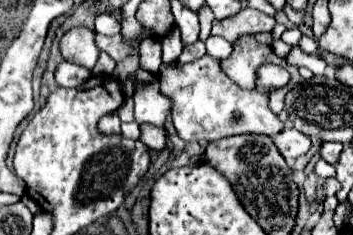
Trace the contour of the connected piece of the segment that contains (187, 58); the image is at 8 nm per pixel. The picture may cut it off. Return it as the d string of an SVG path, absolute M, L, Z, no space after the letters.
M196 41L194 45L184 47L184 51L182 51L182 55L180 55L178 61L180 61L180 63L192 63L192 61L204 57L204 55L206 55L206 47L204 47L204 43L202 43L202 41Z

